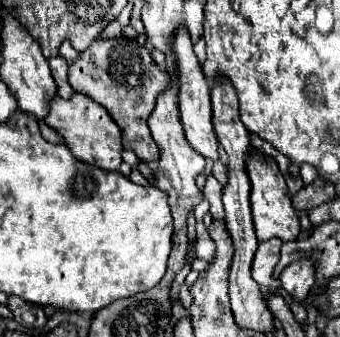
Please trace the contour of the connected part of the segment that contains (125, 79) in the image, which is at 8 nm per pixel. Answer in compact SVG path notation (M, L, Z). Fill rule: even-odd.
M103 38L95 40L81 56L69 66L69 84L75 92L87 94L95 102L99 102L121 128L123 150L131 150L143 162L153 162L159 158L159 148L151 138L147 118L155 108L157 96L171 84L171 76L167 70L161 70L149 50L141 46L137 40L123 38ZM113 52L113 60L111 60ZM133 92L133 96L129 96Z

